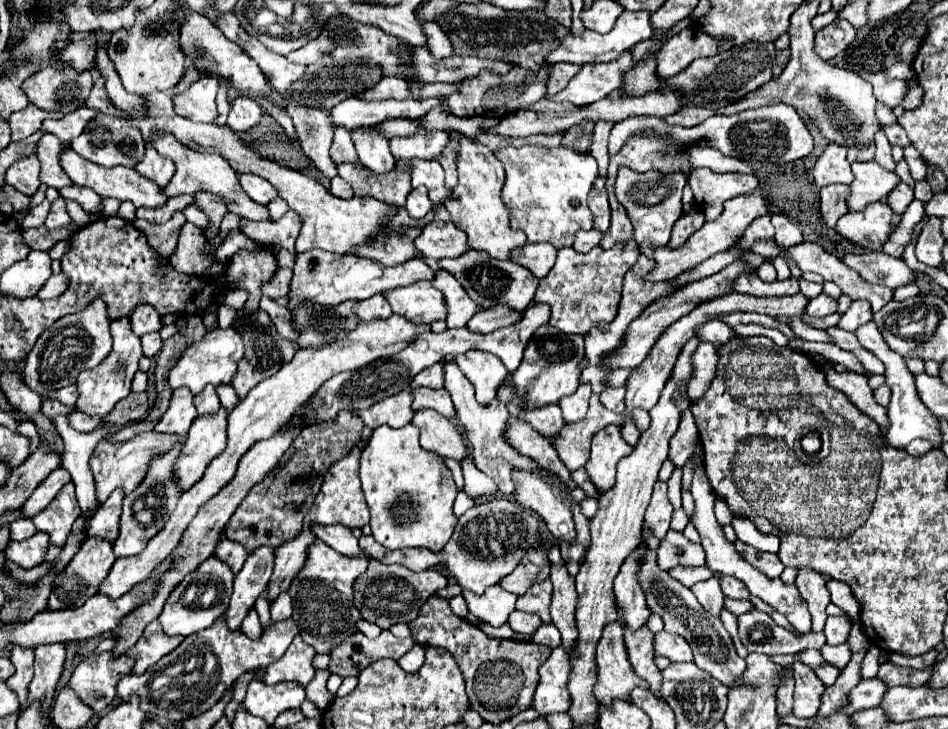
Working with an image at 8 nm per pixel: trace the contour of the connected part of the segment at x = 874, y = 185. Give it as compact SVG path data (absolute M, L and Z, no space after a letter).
M867 161L867 163L853 163L853 183L851 187L851 197L849 197L849 209L859 211L865 209L867 205L885 199L891 189L899 183L899 177L891 171L885 171L879 163Z

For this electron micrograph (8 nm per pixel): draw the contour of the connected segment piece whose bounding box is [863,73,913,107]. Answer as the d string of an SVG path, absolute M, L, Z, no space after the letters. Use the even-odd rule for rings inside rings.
M871 73L871 75L863 75L875 89L875 97L879 103L887 105L887 107L897 107L901 105L901 101L905 99L907 89L913 85L913 79L887 79L883 73Z

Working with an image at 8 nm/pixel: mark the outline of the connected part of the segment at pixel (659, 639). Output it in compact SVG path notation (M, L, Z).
M661 631L661 633L655 635L655 651L657 651L657 655L671 659L673 663L693 661L689 643L681 635L675 635L675 633L669 633L669 631Z

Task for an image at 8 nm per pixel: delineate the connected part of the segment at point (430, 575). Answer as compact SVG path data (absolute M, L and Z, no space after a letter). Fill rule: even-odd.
M373 559L373 561L369 561L367 573L359 581L355 581L355 603L359 605L359 611L363 613L365 621L375 623L381 629L389 629L395 623L413 621L417 617L417 613L419 613L419 605L423 605L423 601L427 601L427 597L435 595L443 587L447 587L447 577L437 569L425 569L425 571L415 573L415 571L403 567L403 565L383 565L383 563Z

